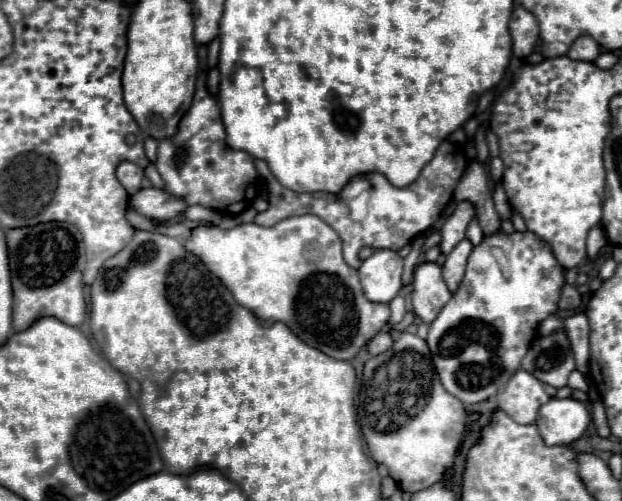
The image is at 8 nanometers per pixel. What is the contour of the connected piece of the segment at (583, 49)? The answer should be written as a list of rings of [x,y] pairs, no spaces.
[[[581,37],[573,43],[573,47],[569,49],[569,57],[575,61],[595,61],[599,57],[599,45],[595,39],[591,37]]]

